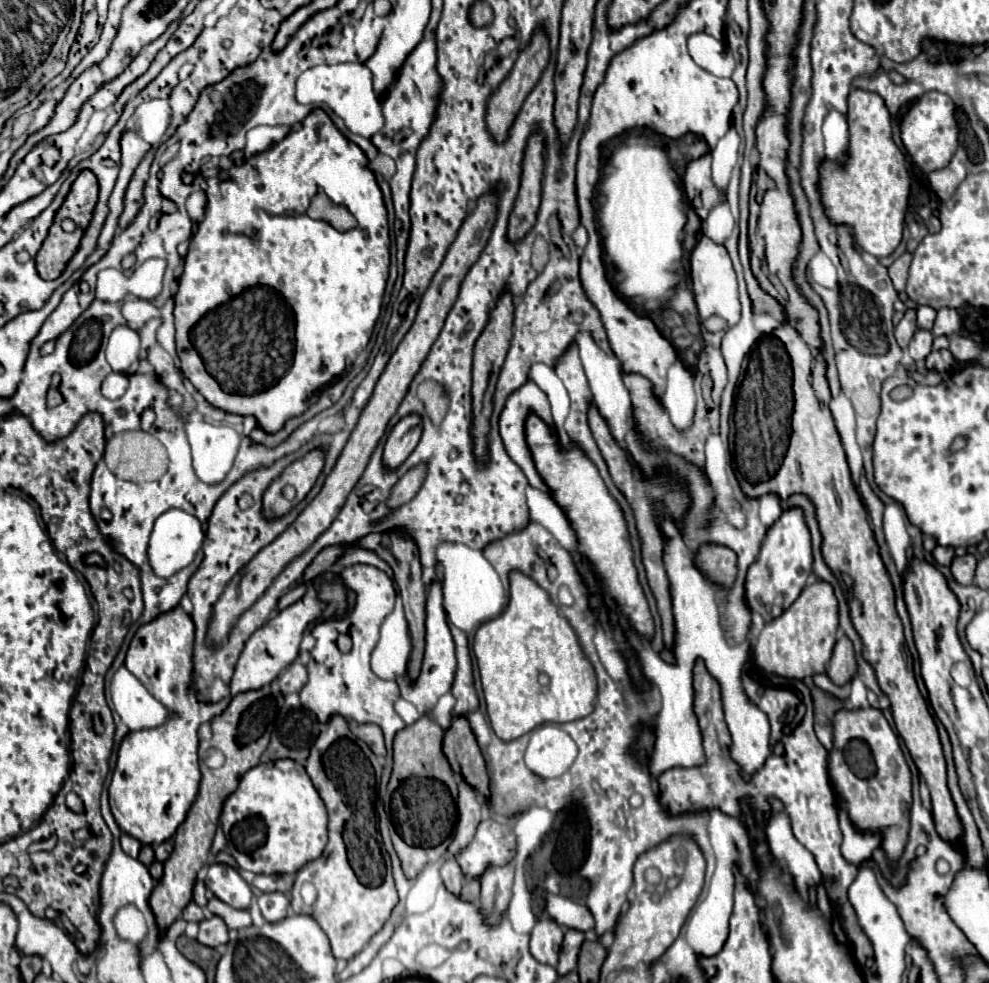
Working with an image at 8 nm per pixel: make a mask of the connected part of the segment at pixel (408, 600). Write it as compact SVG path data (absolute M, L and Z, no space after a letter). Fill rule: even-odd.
M383 532L383 534L369 534L359 542L363 548L369 548L377 552L391 568L395 582L399 586L403 606L405 606L405 618L409 622L409 632L411 632L411 658L409 658L409 668L407 668L407 678L415 682L421 672L421 662L423 662L423 652L425 652L425 600L427 600L427 590L421 582L421 564L419 564L419 552L411 540L401 536L399 532Z

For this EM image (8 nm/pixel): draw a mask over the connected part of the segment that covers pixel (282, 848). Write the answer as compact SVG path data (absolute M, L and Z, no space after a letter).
M275 760L267 764L257 764L241 776L241 782L233 794L223 804L221 828L227 840L225 850L237 860L241 870L253 874L295 874L307 862L319 858L327 844L327 812L313 788L311 778L305 768L295 760Z

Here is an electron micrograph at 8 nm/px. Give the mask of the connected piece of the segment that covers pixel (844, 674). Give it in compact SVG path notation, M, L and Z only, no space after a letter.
M839 632L839 638L835 642L835 648L833 648L833 654L827 666L827 676L833 680L833 684L843 686L853 680L855 672L857 672L857 664L855 664L853 646L849 638Z

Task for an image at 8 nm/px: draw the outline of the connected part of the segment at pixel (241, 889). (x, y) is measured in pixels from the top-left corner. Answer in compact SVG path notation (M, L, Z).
M211 864L211 866L207 866L205 886L219 900L231 904L233 908L249 908L251 888L239 876L239 872L233 870L231 866L227 866L227 864Z

